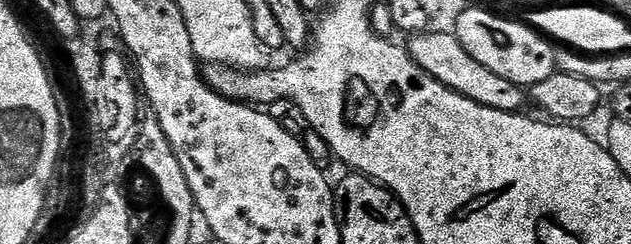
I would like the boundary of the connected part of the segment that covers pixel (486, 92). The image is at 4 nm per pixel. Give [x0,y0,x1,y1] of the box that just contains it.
[407,30,527,112]

